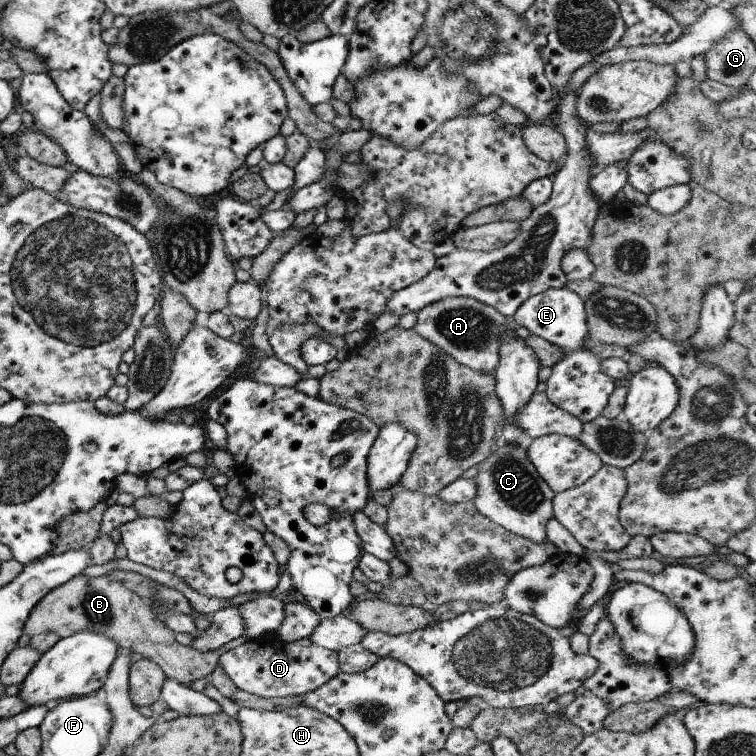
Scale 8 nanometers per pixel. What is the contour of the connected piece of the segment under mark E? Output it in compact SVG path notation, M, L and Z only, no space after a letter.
M547 288L545 292L527 297L510 320L513 326L523 326L531 335L547 340L561 352L560 359L550 366L551 372L544 381L545 396L553 406L586 423L599 416L605 408L614 389L614 380L601 372L599 358L595 358L592 351L583 304L584 301L568 288Z

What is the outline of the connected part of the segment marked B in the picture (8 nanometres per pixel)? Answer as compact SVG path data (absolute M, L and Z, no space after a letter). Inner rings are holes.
M77 575L53 588L29 612L21 634L32 636L53 632L60 639L77 632L93 632L107 636L119 651L128 651L135 658L146 658L161 668L167 679L189 686L193 680L209 676L218 664L221 648L201 654L190 646L179 644L174 632L169 630L147 603L135 592L129 592L121 582L107 575L89 577Z

